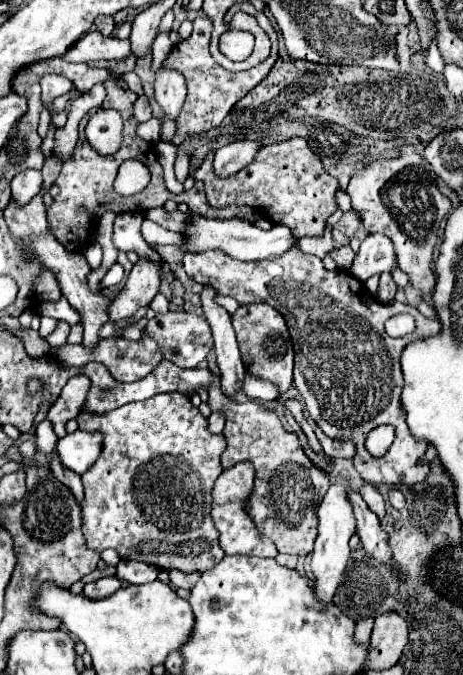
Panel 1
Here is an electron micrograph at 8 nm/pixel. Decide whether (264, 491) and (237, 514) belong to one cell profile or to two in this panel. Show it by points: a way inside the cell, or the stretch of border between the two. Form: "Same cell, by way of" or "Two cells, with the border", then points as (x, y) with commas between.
Two cells, with the border (255, 473), (253, 494), (250, 501), (246, 504), (247, 513), (250, 513), (257, 531), (275, 544), (278, 554)

